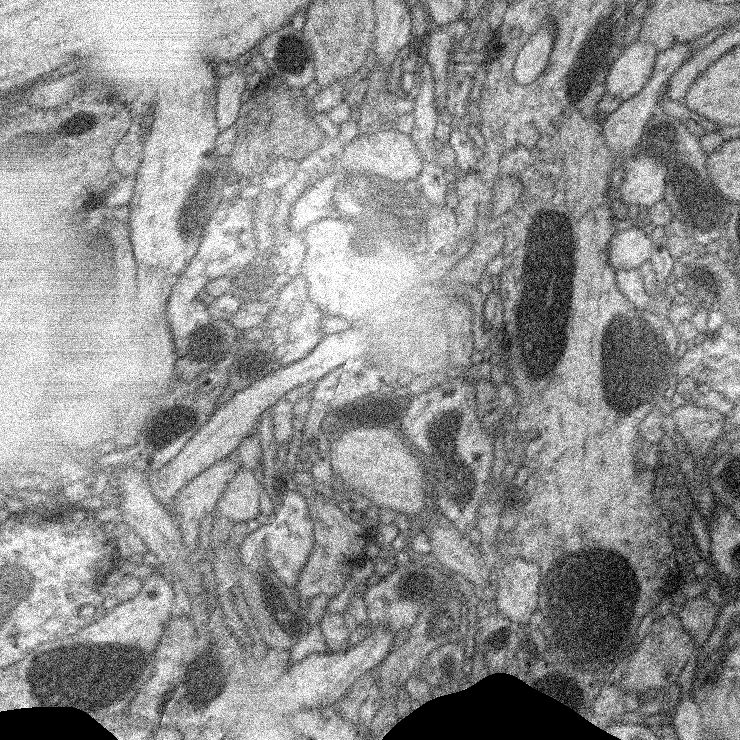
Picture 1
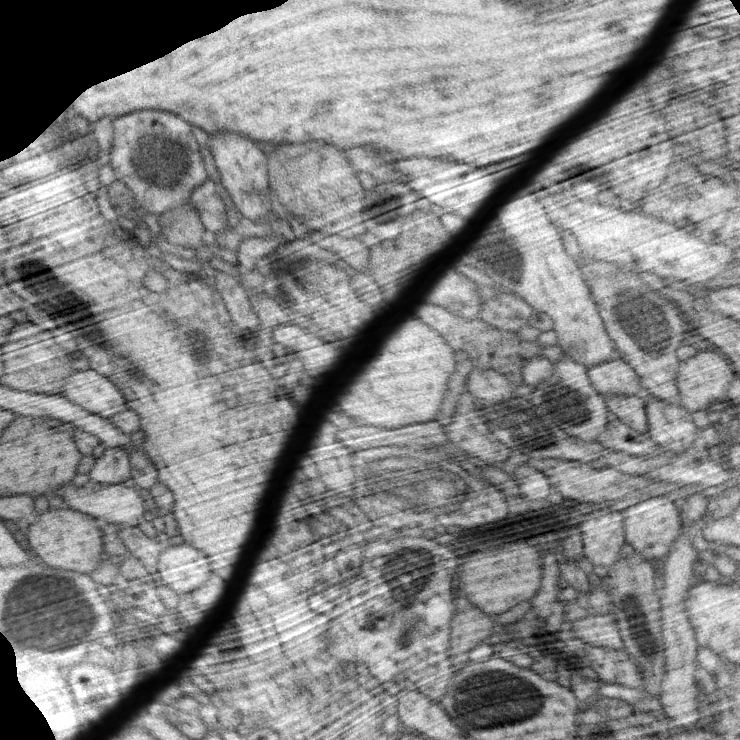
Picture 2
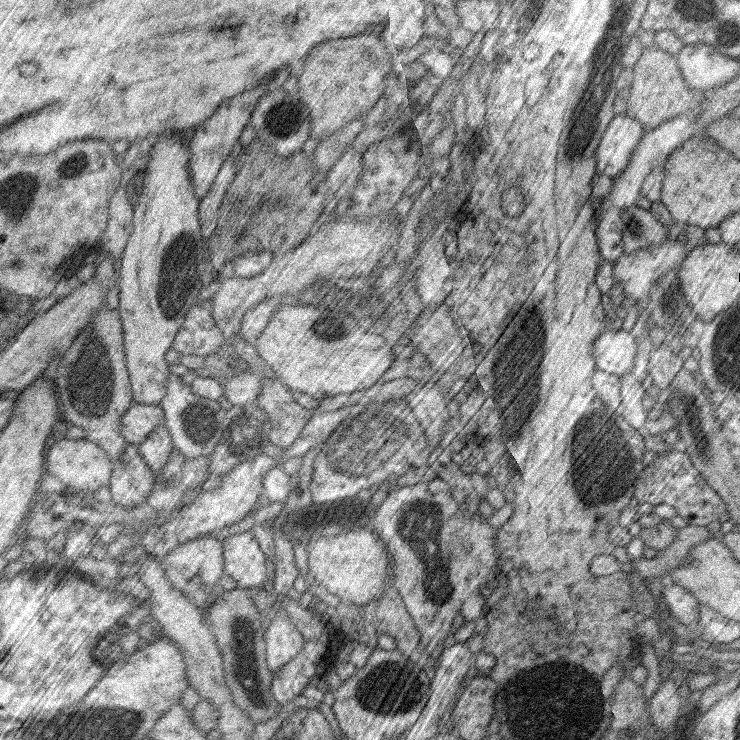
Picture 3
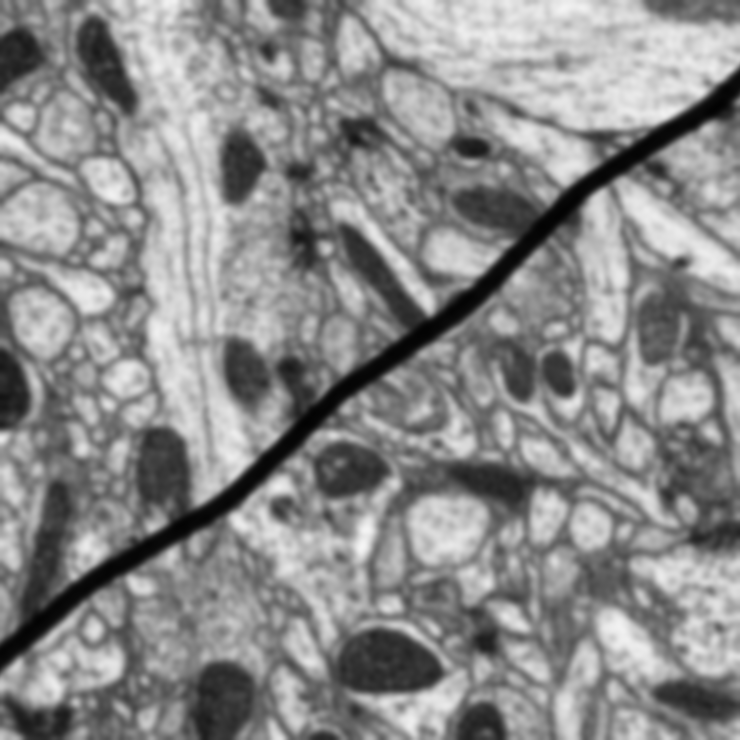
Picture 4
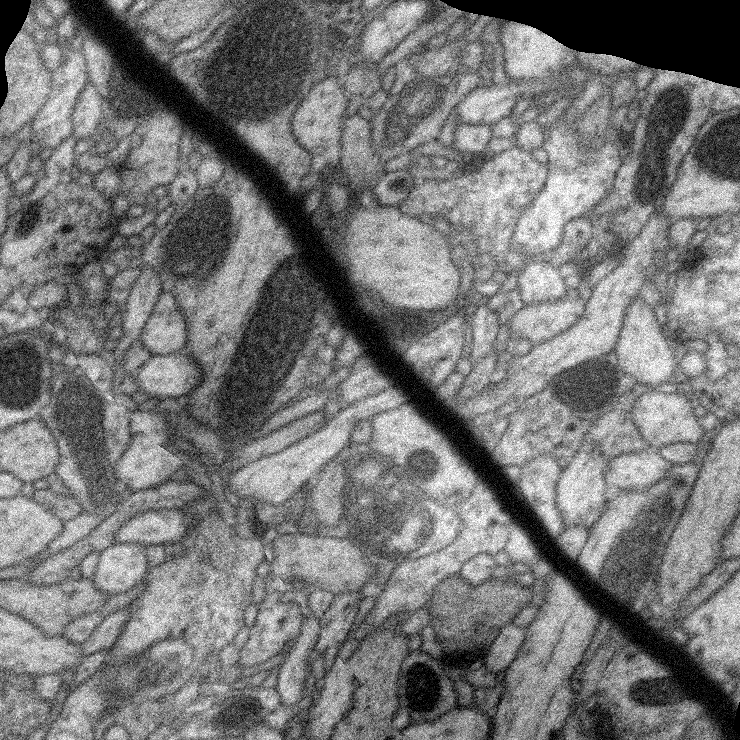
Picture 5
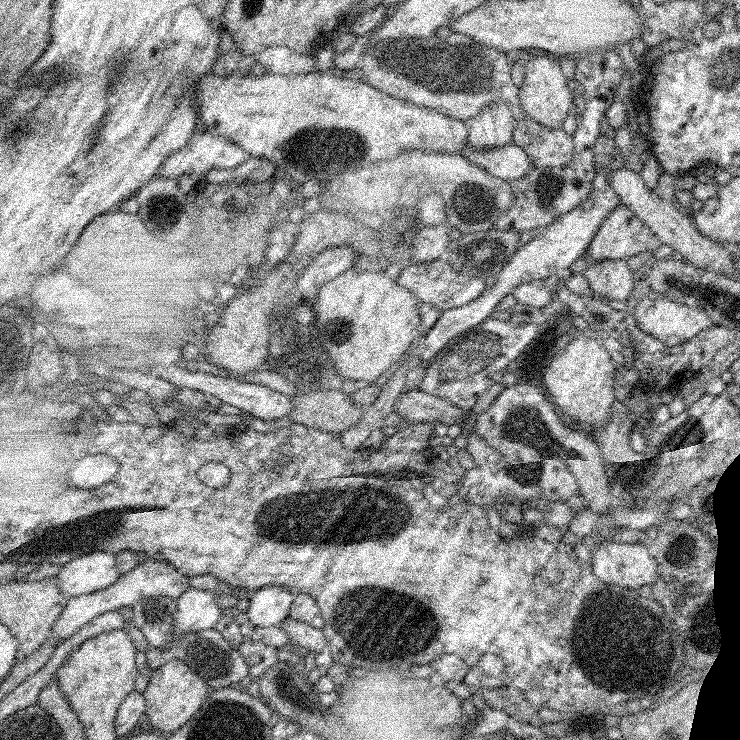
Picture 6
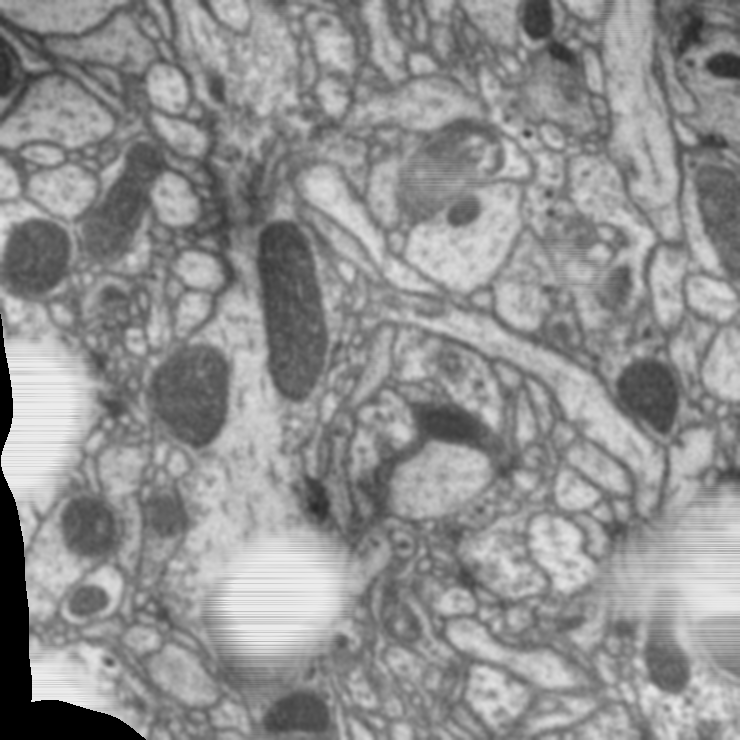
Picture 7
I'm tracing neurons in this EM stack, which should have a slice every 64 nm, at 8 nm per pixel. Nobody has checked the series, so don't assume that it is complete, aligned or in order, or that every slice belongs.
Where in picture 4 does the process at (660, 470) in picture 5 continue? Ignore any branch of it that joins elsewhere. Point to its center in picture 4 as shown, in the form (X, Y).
(597, 365)

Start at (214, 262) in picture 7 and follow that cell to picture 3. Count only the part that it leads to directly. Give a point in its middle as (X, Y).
(616, 354)

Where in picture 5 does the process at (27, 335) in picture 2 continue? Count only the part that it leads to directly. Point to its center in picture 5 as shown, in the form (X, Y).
(52, 607)

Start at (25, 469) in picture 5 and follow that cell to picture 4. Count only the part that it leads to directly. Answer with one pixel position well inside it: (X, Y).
(42, 323)

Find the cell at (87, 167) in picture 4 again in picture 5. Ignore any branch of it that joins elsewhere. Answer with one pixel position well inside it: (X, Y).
(122, 567)

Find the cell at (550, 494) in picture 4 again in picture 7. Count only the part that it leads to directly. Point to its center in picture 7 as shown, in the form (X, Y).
(573, 494)

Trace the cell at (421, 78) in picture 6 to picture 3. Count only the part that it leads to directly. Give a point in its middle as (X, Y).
(96, 385)

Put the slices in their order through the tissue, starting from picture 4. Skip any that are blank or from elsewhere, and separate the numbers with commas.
4, 2, 3, 6, 1, 7, 5

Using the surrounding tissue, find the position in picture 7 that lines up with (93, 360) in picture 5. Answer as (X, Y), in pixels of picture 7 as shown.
(130, 267)

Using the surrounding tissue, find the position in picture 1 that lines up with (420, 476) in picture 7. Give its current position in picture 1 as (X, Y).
(404, 467)

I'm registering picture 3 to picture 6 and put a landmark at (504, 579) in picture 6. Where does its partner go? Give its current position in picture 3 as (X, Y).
(534, 591)

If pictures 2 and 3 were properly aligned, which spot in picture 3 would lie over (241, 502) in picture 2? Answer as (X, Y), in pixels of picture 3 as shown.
(545, 314)

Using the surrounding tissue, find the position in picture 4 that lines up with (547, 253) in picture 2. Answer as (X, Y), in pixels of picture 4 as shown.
(607, 228)

